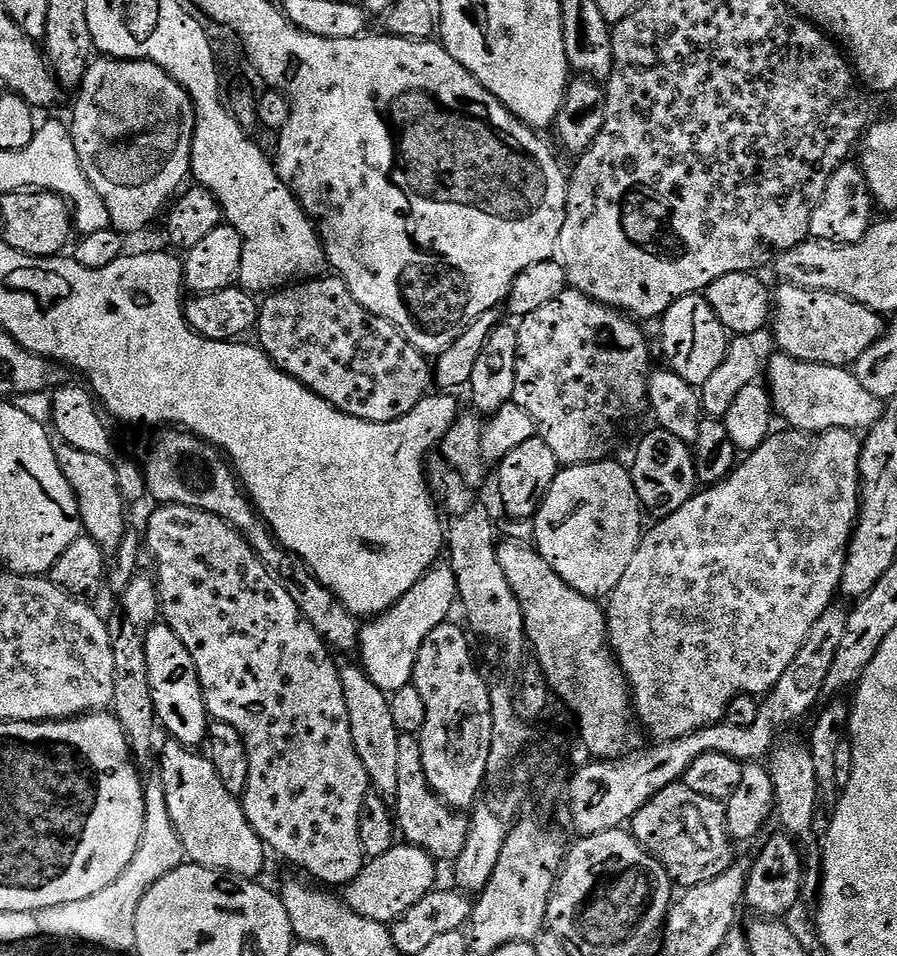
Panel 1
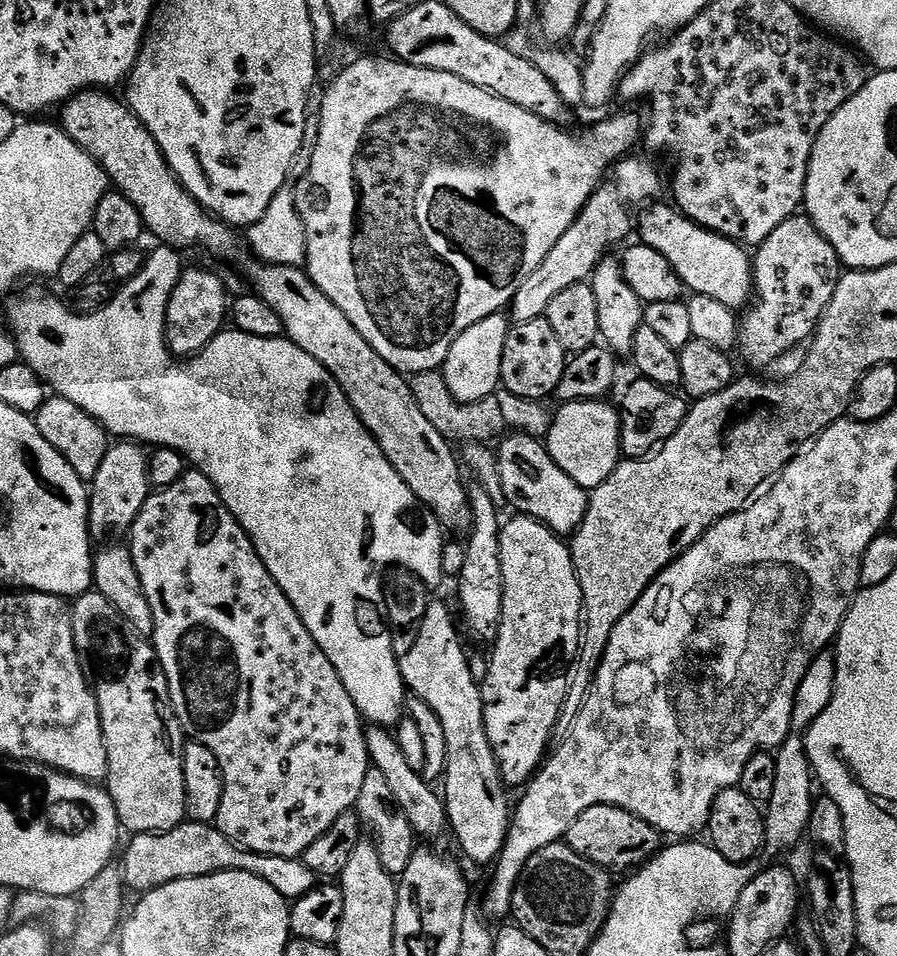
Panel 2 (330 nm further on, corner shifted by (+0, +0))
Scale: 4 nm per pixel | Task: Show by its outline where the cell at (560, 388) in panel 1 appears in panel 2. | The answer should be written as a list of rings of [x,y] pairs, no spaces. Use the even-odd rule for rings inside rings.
[[[541,318],[525,324],[512,324],[508,329],[506,346],[502,350],[502,370],[500,382],[502,388],[516,394],[519,398],[543,401],[543,396],[551,397],[562,381],[566,353],[562,342],[554,335],[547,318]]]

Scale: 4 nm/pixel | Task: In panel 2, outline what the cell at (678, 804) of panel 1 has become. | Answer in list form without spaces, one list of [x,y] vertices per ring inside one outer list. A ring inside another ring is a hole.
[[[599,804],[590,806],[590,810],[582,810],[582,814],[574,818],[566,843],[574,854],[594,862],[600,868],[617,868],[627,873],[647,864],[660,851],[662,834],[650,826],[650,822],[642,822],[642,818],[630,814],[630,810],[622,810],[617,804]]]

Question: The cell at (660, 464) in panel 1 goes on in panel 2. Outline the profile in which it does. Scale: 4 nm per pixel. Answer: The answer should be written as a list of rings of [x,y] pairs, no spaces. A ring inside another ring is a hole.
[[[636,378],[618,403],[621,453],[630,460],[643,460],[653,455],[674,435],[678,426],[682,426],[689,407],[689,401],[679,391],[663,388],[648,379]]]

